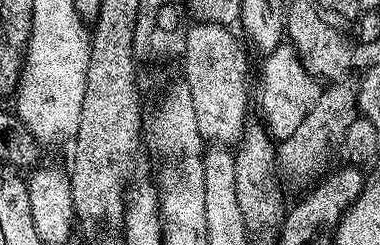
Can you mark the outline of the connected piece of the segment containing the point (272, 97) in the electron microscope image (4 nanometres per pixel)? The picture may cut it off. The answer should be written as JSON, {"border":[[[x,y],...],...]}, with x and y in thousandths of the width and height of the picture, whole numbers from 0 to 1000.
{"border":[[[768,184],[726,188],[695,224],[687,269],[687,469],[684,494],[721,571],[761,563],[797,506],[797,473],[818,457],[818,424],[845,388],[837,322],[805,294]]]}

